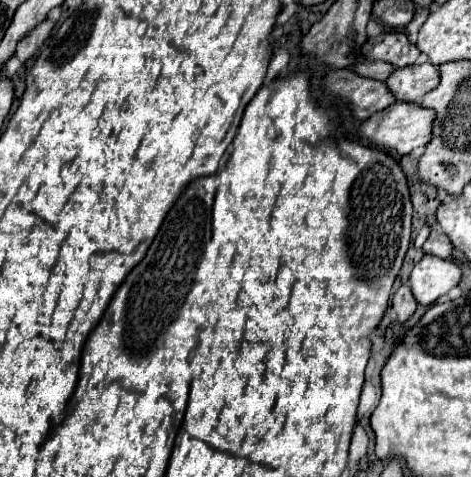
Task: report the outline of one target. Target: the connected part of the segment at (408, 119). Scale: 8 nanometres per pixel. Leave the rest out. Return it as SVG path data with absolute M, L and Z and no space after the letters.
M395 101L393 105L385 107L383 111L373 113L367 121L363 121L357 127L357 135L361 139L367 139L371 147L375 149L385 149L385 151L393 151L399 157L407 155L411 149L415 147L423 147L429 141L431 135L431 123L433 123L433 111L431 109L423 109L417 103L399 103Z

